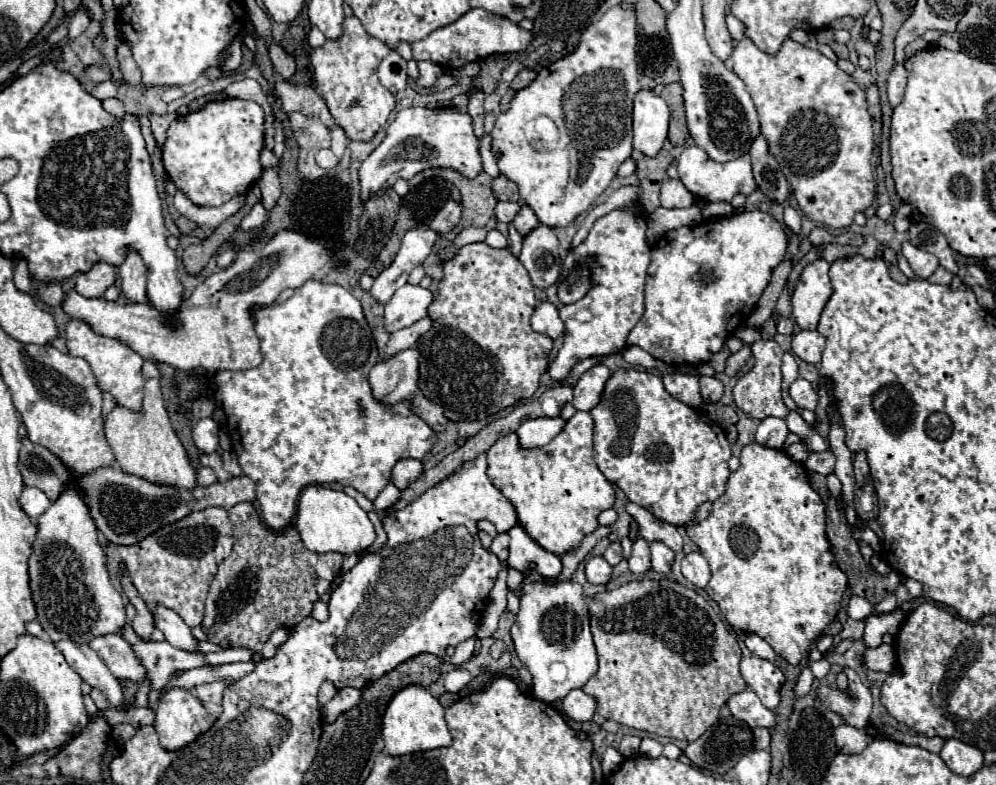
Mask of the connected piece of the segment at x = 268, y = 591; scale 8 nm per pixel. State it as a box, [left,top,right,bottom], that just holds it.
[203,503,343,651]

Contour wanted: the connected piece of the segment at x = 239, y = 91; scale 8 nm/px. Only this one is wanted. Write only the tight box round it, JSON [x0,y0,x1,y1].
[225,79,275,149]

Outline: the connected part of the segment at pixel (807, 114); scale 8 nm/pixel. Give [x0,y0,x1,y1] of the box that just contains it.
[733,39,875,229]

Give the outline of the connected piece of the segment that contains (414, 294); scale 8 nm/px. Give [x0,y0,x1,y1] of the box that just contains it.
[385,283,433,333]

